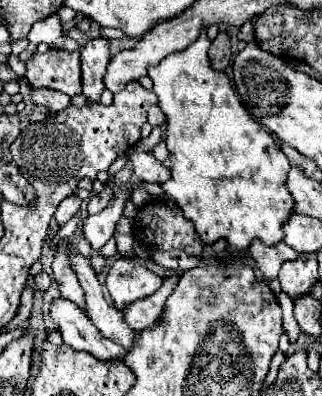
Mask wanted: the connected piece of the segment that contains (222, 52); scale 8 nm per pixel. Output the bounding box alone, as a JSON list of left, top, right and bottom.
[209,30,231,70]

